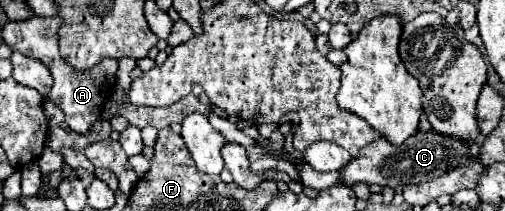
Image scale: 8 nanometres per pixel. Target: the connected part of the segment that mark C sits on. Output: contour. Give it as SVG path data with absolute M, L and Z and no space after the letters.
M418 132L416 136L408 138L404 146L392 146L386 142L386 138L378 138L372 144L368 144L364 150L360 150L358 158L352 158L348 166L340 170L340 182L346 186L352 186L356 182L366 182L368 186L406 186L406 184L422 184L426 180L432 180L448 170L452 164L460 164L460 158L468 154L470 144L454 140L454 138L444 138L440 134L428 134L428 132Z

